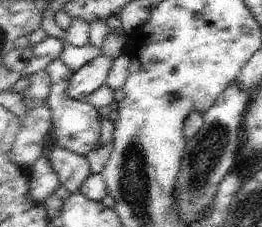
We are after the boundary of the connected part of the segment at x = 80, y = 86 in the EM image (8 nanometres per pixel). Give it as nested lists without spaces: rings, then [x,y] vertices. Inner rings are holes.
[[[103,53],[96,61],[83,67],[76,73],[69,85],[70,98],[88,101],[93,93],[96,93],[108,83],[115,63],[114,58]]]

